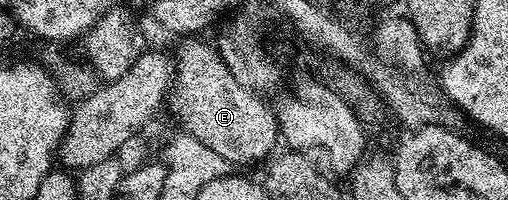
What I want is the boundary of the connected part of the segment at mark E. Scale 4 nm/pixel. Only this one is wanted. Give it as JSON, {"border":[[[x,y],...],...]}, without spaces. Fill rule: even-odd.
{"border":[[[197,40],[182,41],[185,43],[181,51],[175,54],[175,81],[171,87],[173,110],[185,125],[184,133],[202,141],[234,167],[264,163],[274,153],[273,145],[279,142],[274,107],[231,76],[231,68],[221,59],[216,45],[193,41]]]}

